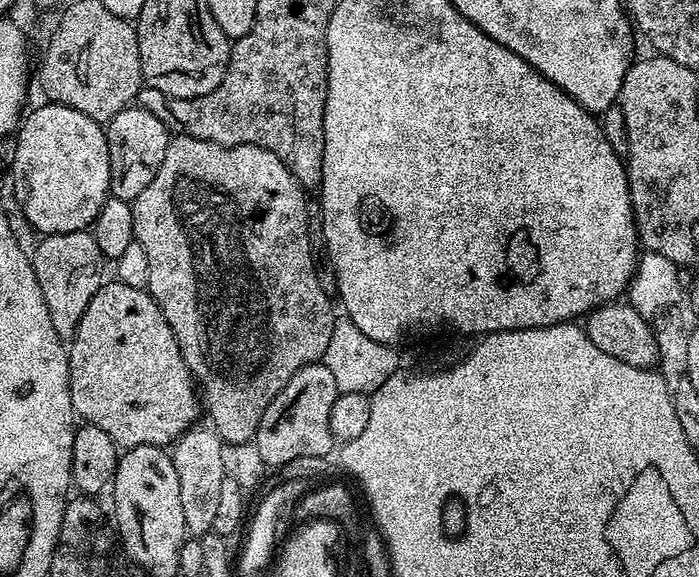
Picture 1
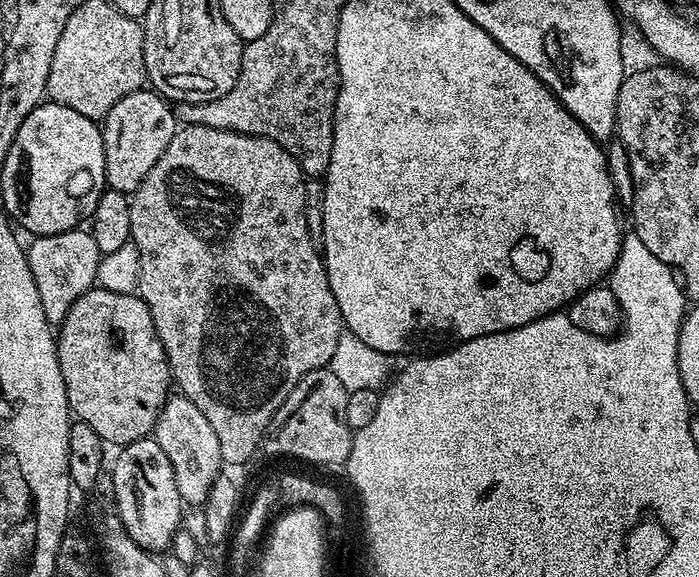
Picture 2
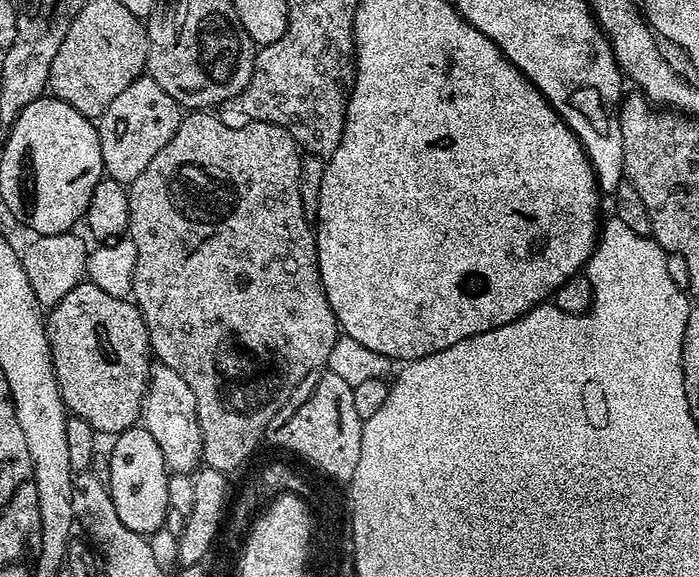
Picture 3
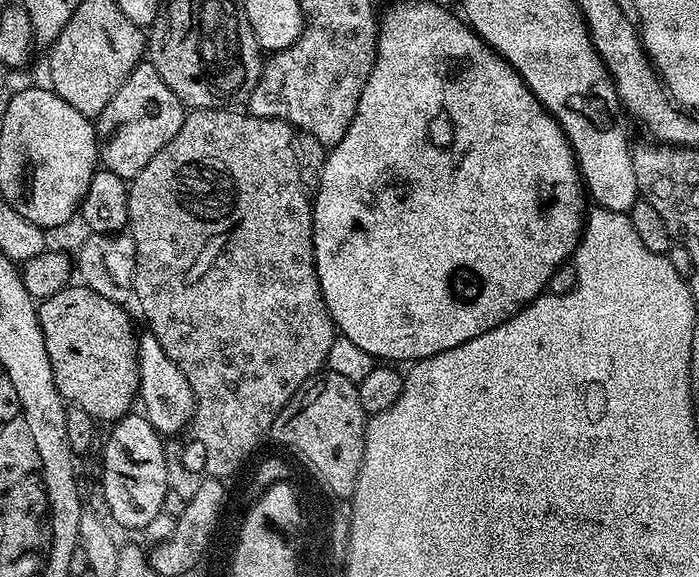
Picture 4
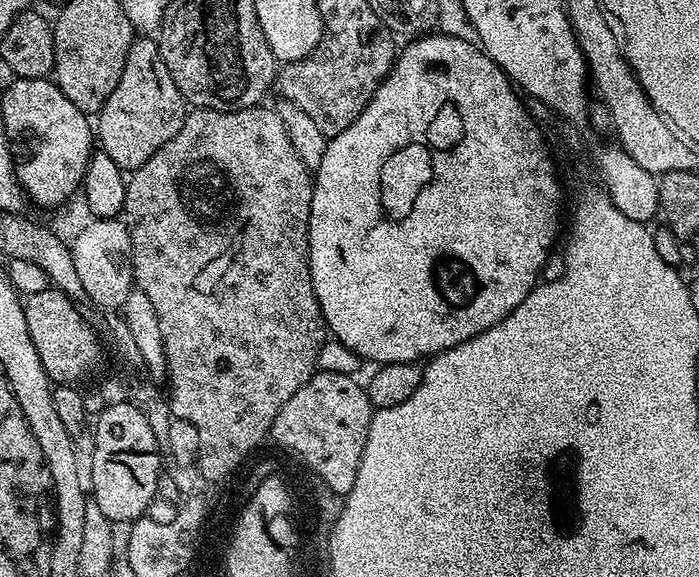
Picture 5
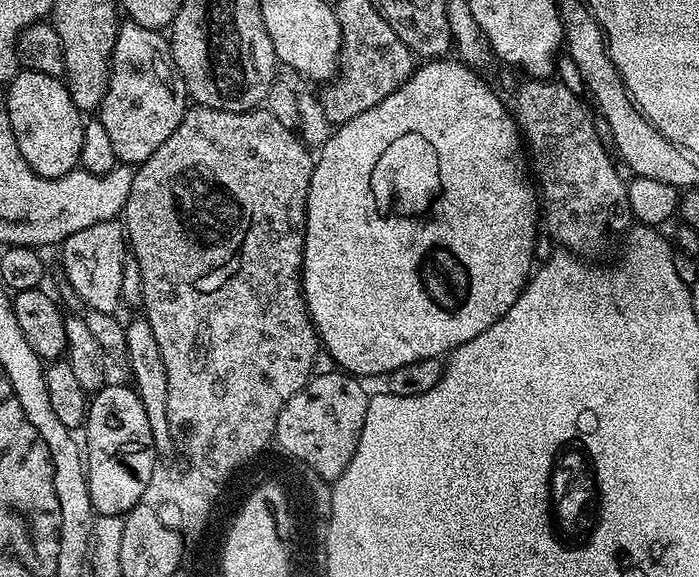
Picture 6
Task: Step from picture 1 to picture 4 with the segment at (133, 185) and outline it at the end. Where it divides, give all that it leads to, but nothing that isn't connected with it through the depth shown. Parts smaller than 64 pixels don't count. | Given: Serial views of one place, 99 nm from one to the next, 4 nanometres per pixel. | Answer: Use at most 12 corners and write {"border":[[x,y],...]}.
{"border":[[137,64],[95,121],[103,167],[131,182],[185,115]]}

